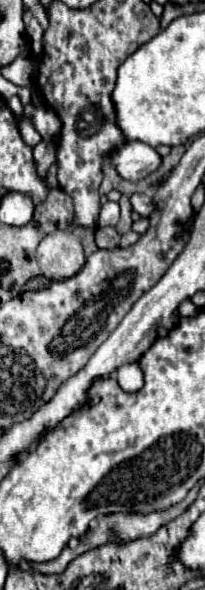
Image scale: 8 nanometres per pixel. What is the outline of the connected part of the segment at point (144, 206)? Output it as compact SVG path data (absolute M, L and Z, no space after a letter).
M133 194L129 200L131 200L133 210L137 210L143 218L151 214L153 206L151 206L151 196L149 196L149 194Z

